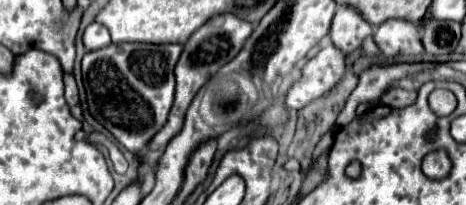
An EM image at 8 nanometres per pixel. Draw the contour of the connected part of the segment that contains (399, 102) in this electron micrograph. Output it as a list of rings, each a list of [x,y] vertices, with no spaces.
[[[396,86],[396,88],[388,90],[388,92],[382,96],[380,102],[386,104],[386,106],[392,106],[392,108],[406,108],[406,106],[410,106],[414,100],[416,100],[416,90],[408,92],[408,90]]]

